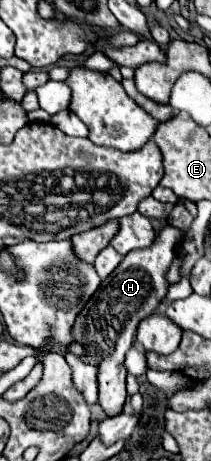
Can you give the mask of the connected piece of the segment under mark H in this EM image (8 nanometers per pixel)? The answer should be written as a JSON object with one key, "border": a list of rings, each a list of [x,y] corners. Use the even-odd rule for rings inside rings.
{"border":[[[166,225],[154,239],[152,247],[148,249],[136,249],[128,253],[122,263],[108,275],[108,279],[102,281],[96,295],[92,295],[92,301],[82,309],[80,317],[76,319],[76,329],[72,335],[80,345],[86,347],[86,351],[100,359],[98,367],[98,385],[100,385],[100,399],[98,403],[106,411],[108,417],[116,417],[122,413],[124,401],[126,401],[126,389],[116,387],[112,389],[112,365],[124,365],[124,355],[132,347],[132,339],[136,335],[138,323],[156,311],[160,301],[166,297],[168,283],[166,283],[166,269],[172,263],[174,247],[182,239],[182,233]]]}

